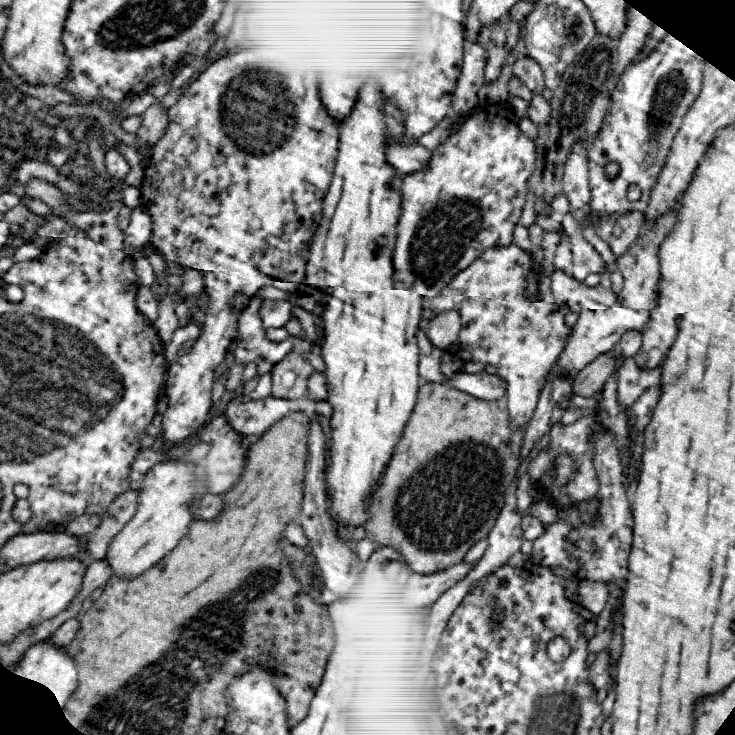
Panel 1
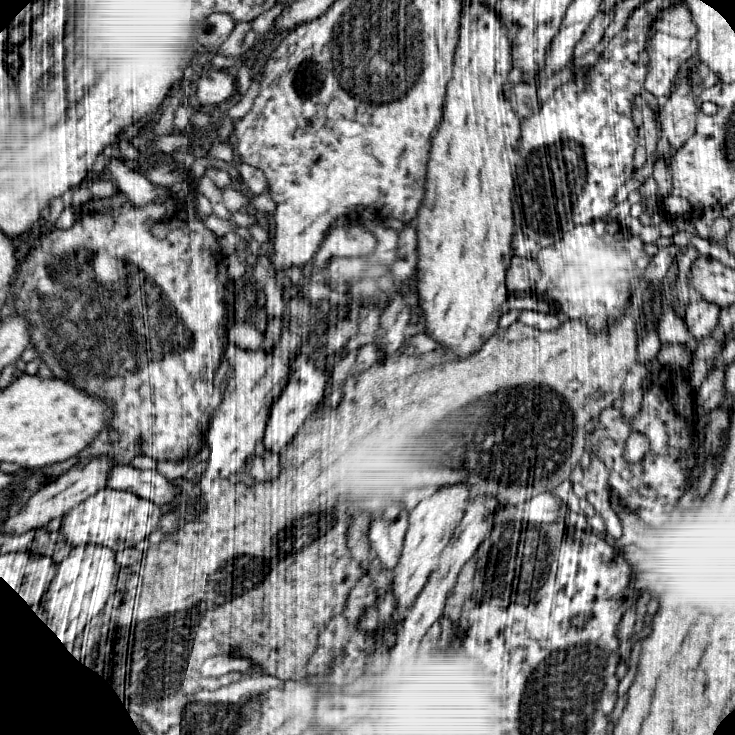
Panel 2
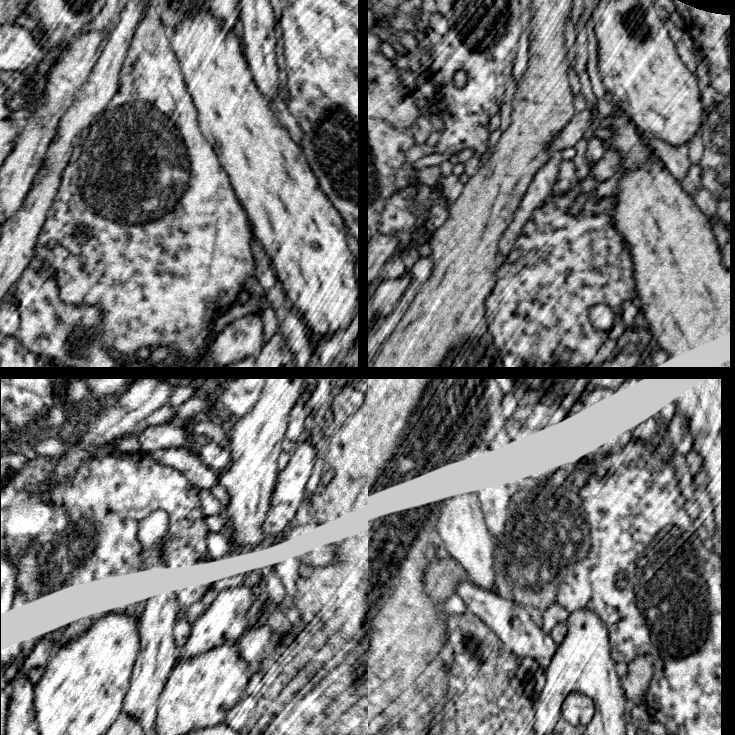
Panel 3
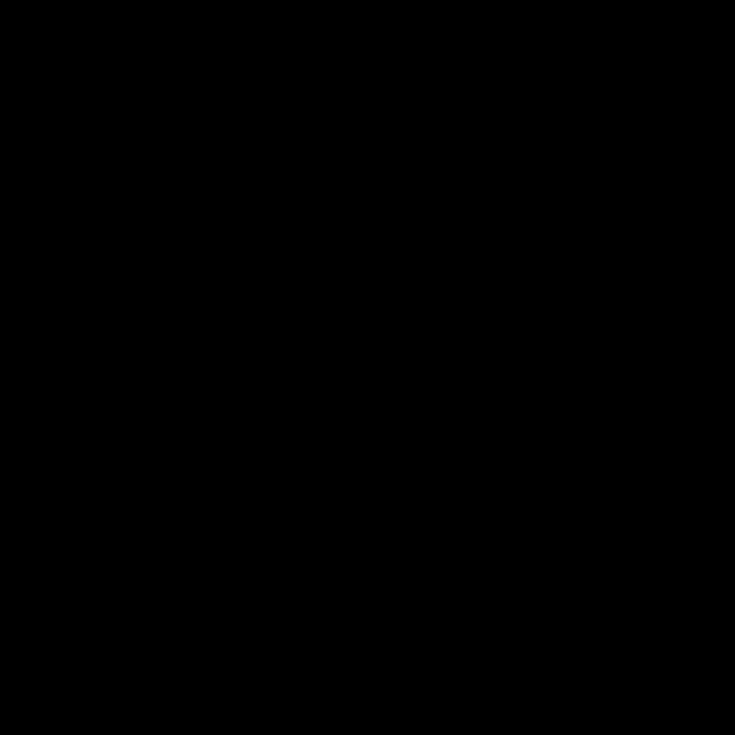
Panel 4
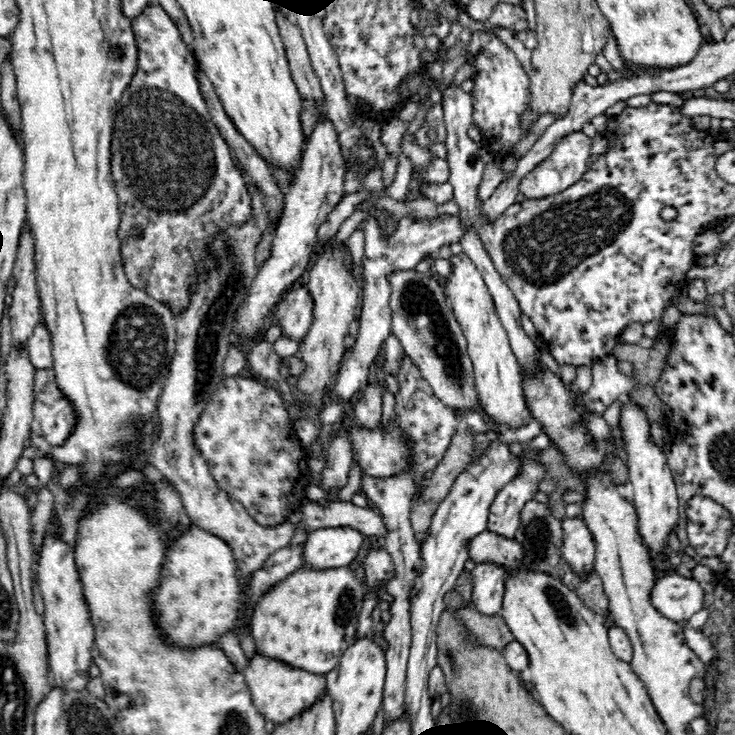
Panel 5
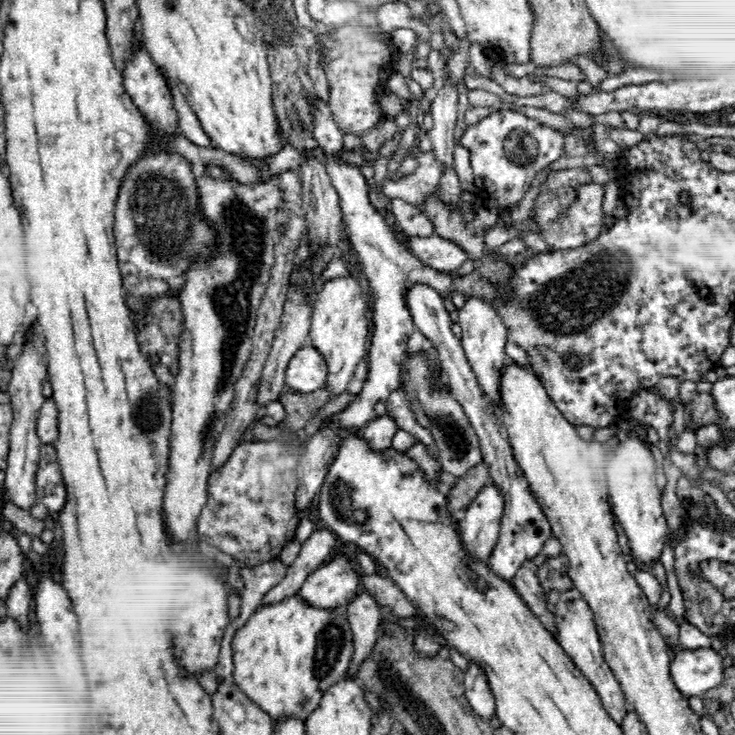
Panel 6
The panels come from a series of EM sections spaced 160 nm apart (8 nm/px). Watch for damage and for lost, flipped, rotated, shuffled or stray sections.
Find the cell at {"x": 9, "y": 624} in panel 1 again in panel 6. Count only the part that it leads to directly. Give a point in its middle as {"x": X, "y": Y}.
{"x": 289, "y": 653}

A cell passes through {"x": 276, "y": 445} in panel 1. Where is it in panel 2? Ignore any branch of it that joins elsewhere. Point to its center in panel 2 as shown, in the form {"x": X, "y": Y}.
{"x": 247, "y": 572}

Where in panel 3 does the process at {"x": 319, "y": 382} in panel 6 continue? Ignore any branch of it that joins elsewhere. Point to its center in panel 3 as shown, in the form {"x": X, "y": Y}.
{"x": 245, "y": 338}

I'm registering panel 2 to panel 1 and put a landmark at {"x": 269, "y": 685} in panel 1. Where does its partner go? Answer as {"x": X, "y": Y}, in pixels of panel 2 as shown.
{"x": 281, "y": 626}

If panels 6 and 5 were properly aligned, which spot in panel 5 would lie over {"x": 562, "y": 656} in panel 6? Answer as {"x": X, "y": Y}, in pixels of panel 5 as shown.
{"x": 562, "y": 579}

